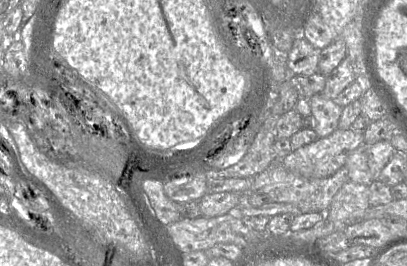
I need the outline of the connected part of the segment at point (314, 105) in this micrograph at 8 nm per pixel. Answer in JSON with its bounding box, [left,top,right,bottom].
[308,94,342,137]

